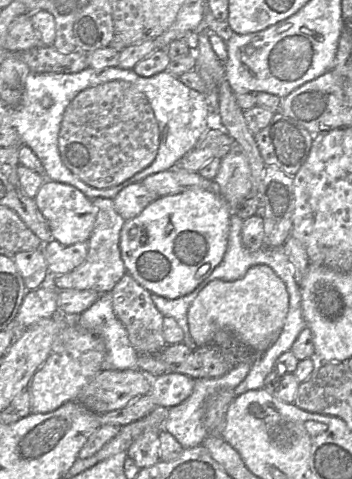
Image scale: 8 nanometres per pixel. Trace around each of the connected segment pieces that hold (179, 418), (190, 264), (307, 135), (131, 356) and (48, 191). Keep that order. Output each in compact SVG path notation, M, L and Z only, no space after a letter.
M240 364L219 378L194 379L191 395L179 405L169 408L163 429L171 434L183 449L201 445L208 436L203 425L208 398L222 389L236 388L247 377L251 367L251 364Z
M190 189L158 197L121 229L120 252L126 273L151 294L167 299L191 293L221 263L232 213L227 202L212 191Z
M276 112L270 123L254 135L257 148L266 166L275 166L294 177L308 157L314 135L295 120Z
M110 293L101 294L99 299L77 318L77 323L103 339L106 346L104 370L138 370L139 353L132 346L126 328L114 314Z
M45 180L34 199L49 225L52 239L65 245L88 242L96 220L96 208L80 190L69 184Z

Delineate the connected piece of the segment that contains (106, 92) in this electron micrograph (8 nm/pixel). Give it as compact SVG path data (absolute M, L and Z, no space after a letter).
M114 80L81 91L67 106L58 135L64 165L89 186L106 189L120 185L155 159L160 133L144 93L134 84Z

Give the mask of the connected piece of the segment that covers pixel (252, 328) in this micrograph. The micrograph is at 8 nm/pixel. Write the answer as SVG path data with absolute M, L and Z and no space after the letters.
M257 265L236 281L210 282L190 305L187 320L197 347L210 342L218 331L224 329L244 345L263 354L279 338L288 310L289 295L284 282L268 266Z

